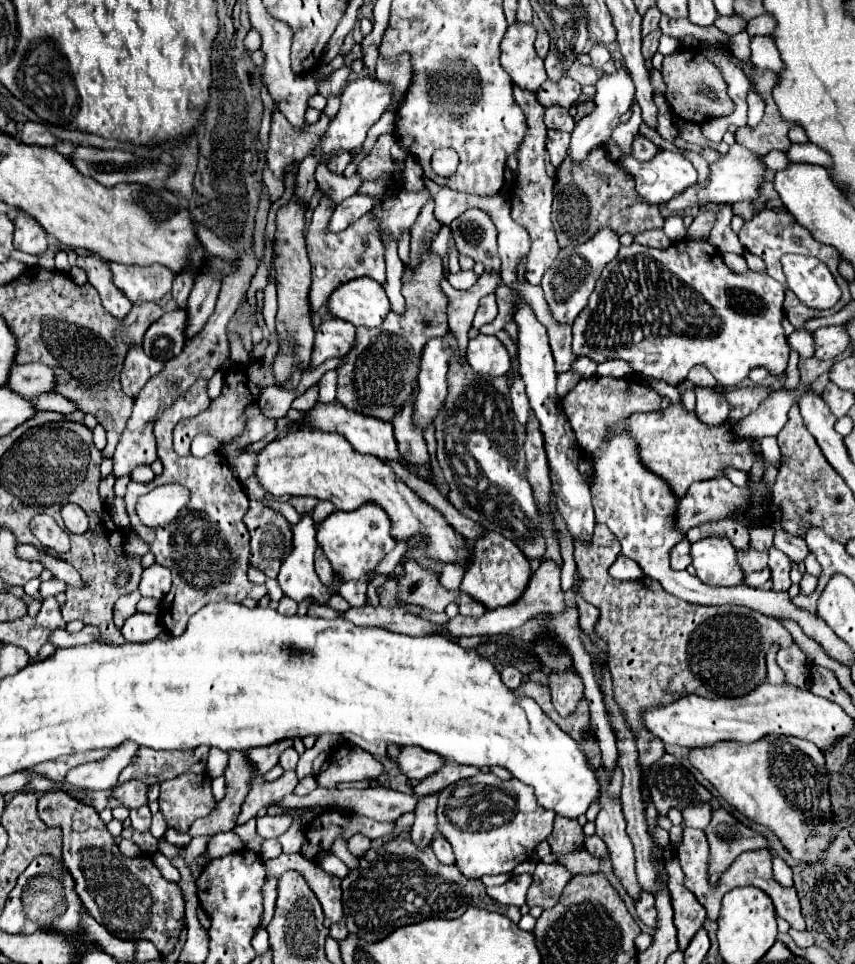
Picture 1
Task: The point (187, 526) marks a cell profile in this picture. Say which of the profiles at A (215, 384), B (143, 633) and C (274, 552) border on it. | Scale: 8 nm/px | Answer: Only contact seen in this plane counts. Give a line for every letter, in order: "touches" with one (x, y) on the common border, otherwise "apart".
A: touches (206, 391)
B: touches (161, 621)
C: touches (248, 532)

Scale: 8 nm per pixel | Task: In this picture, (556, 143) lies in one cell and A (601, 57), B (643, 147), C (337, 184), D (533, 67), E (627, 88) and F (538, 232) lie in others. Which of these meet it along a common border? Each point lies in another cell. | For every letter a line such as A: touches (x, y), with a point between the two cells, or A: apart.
A: apart
B: apart
C: apart
D: apart
E: touches (568, 144)
F: touches (545, 141)

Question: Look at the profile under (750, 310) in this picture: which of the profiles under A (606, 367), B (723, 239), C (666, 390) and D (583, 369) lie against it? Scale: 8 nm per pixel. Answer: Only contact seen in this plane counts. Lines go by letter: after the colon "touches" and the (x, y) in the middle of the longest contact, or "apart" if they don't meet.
A: touches (621, 359)
B: touches (714, 246)
C: touches (657, 379)
D: touches (587, 357)

